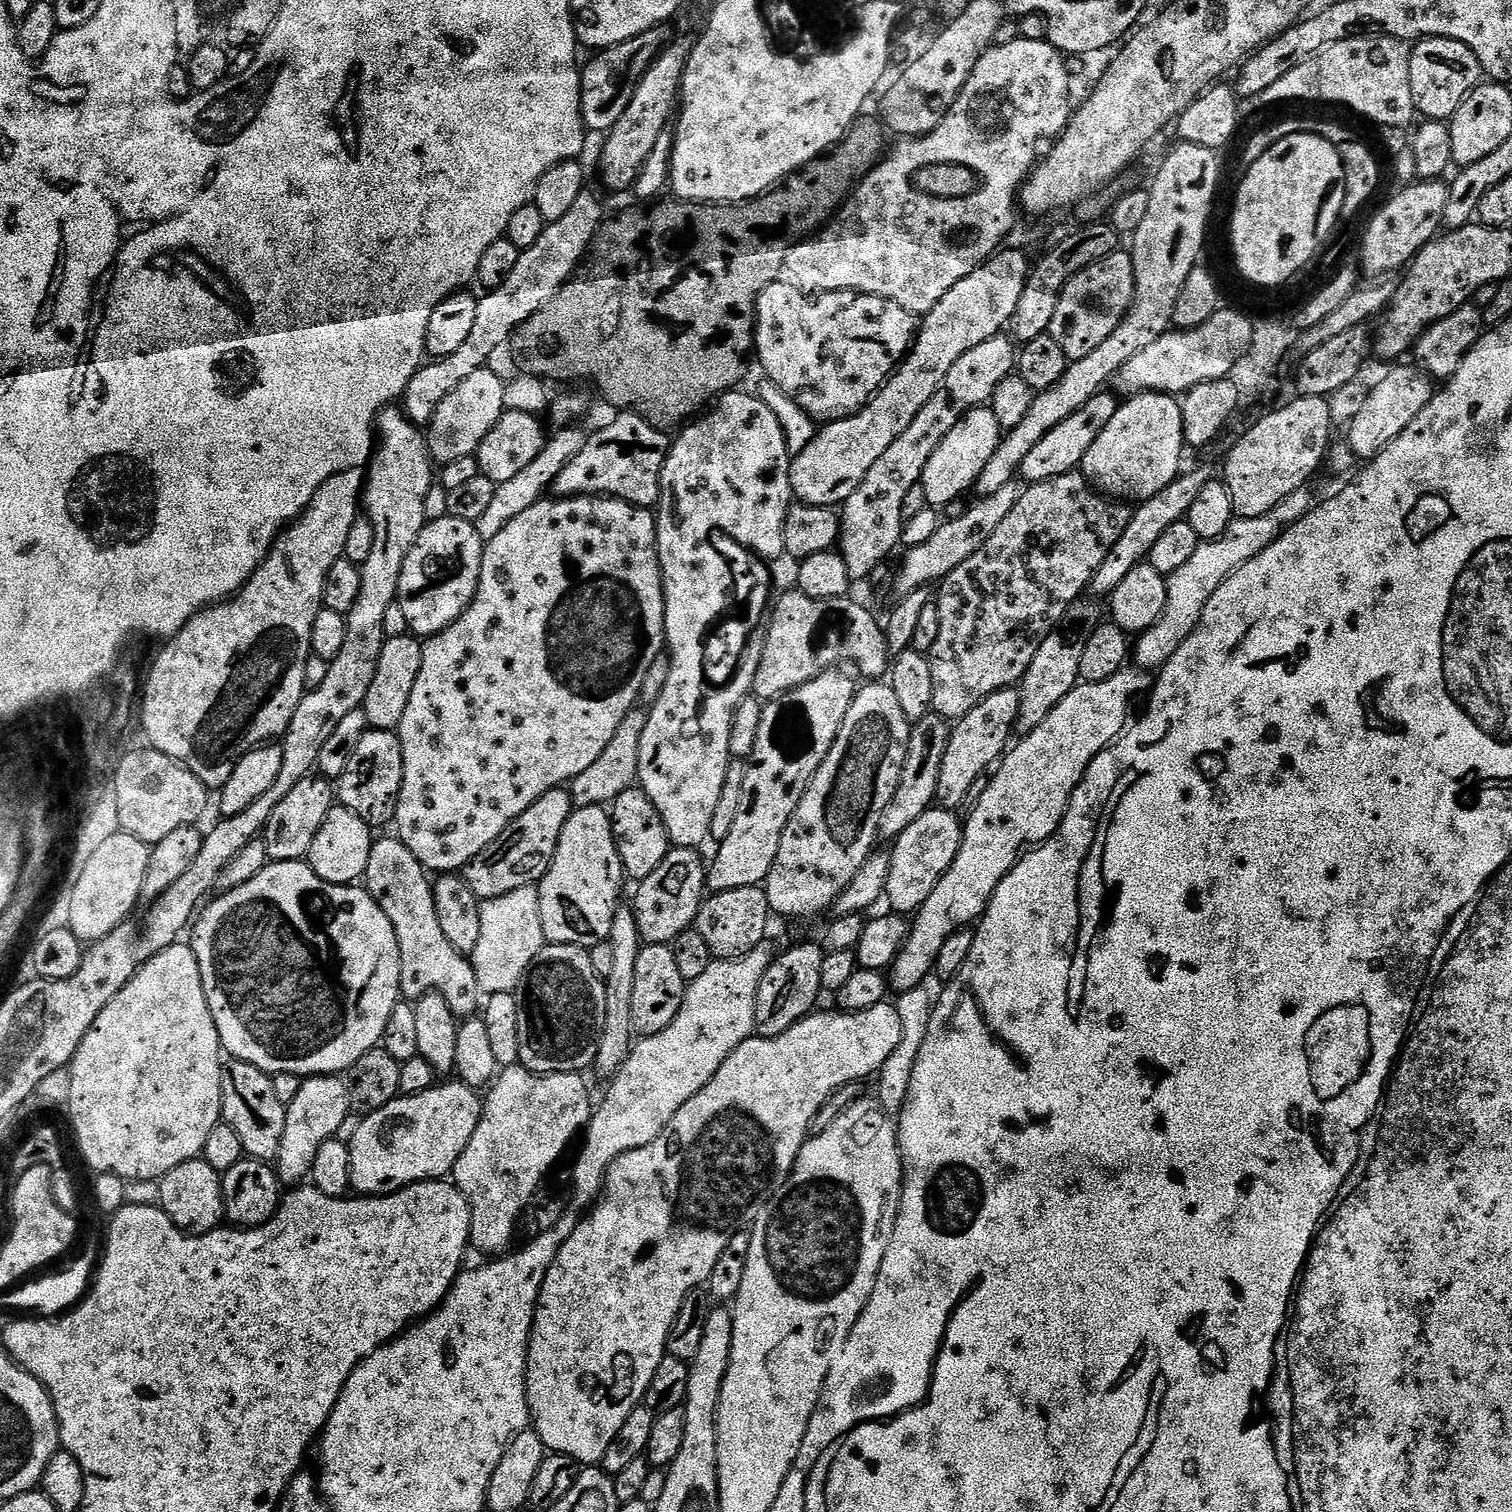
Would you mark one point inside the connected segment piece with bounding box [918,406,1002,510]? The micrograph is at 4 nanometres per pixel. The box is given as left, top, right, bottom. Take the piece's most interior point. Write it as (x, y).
(962, 453)

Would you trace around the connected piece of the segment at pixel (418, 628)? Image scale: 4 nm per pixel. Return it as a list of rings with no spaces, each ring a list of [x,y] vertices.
[[[440,514],[437,520],[429,519],[418,534],[416,541],[410,546],[402,568],[398,574],[395,607],[400,607],[400,616],[408,623],[407,631],[420,638],[433,636],[436,632],[453,623],[457,616],[467,607],[471,595],[475,592],[475,580],[479,572],[481,554],[485,541],[473,521],[454,518]]]

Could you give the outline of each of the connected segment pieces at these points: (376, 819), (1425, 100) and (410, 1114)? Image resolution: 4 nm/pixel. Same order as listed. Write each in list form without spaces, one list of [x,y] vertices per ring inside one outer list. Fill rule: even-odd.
[[[367,730],[355,737],[348,753],[344,772],[334,784],[334,792],[341,808],[349,808],[358,818],[370,826],[384,824],[393,819],[396,808],[396,795],[400,793],[401,754],[400,743],[395,731]]]
[[[1425,36],[1415,41],[1408,56],[1408,81],[1414,106],[1421,117],[1429,120],[1447,121],[1462,102],[1462,98],[1471,88],[1482,80],[1482,69],[1478,58],[1462,42]]]
[[[436,1082],[425,1092],[401,1094],[386,1106],[371,1109],[365,1115],[368,1117],[353,1130],[352,1140],[347,1141],[348,1183],[353,1193],[379,1196],[385,1192],[395,1192],[397,1188],[404,1188],[407,1184],[417,1184],[419,1180],[435,1180],[451,1173],[459,1152],[477,1126],[482,1107],[477,1089],[463,1082],[455,1083]]]

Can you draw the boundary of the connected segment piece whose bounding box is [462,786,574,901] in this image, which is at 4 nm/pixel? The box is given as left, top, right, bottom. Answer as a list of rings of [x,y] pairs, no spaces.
[[[561,786],[551,788],[532,803],[517,820],[512,821],[494,842],[490,842],[462,869],[462,879],[473,897],[481,901],[509,893],[530,883],[528,876],[543,873],[556,852],[562,826],[574,811],[571,791]]]

